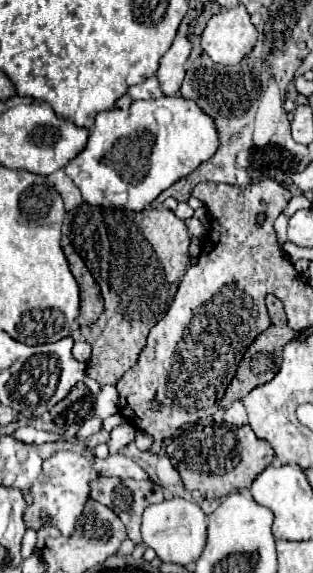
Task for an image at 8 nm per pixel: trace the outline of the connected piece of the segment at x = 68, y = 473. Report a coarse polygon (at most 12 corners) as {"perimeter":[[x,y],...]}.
{"perimeter":[[56,451],[28,489],[28,529],[70,537],[98,477],[148,475],[124,455]]}

